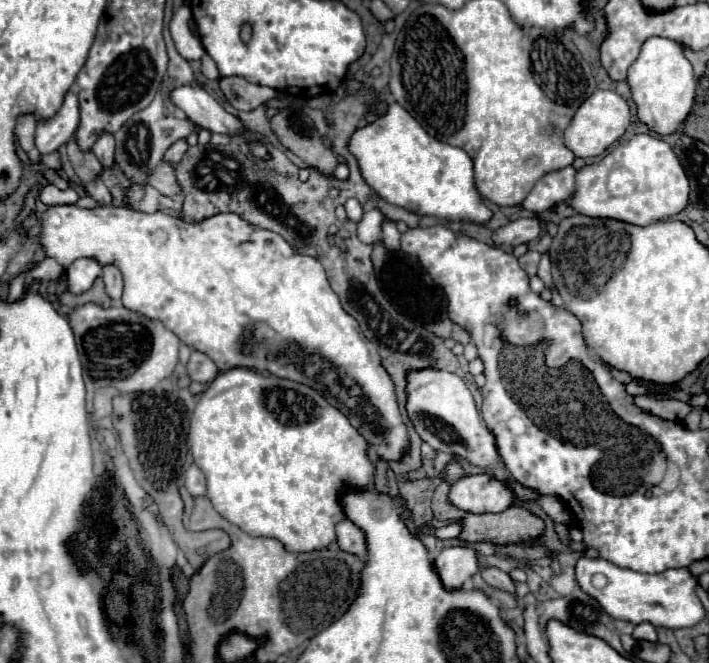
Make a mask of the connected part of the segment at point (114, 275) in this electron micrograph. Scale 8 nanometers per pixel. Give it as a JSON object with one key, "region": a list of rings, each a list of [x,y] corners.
{"region":[[[105,264],[103,266],[103,282],[105,282],[105,290],[113,300],[121,298],[123,292],[123,276],[119,272],[119,268],[115,264]]]}

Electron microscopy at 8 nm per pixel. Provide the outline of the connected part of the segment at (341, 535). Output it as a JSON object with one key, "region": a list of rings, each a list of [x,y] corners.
{"region":[[[351,520],[339,522],[337,544],[339,544],[341,550],[357,554],[359,558],[367,556],[367,538],[365,538],[365,532],[359,526],[355,526]]]}

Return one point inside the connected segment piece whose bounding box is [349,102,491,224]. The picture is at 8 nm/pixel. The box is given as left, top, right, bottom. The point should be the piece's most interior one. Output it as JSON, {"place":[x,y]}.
{"place":[398,159]}

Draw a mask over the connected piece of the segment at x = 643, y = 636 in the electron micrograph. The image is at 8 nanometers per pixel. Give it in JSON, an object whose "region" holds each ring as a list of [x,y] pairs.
{"region":[[[643,622],[643,624],[637,624],[635,630],[633,630],[633,636],[637,640],[647,640],[647,642],[657,642],[657,630],[653,624],[649,622]]]}

